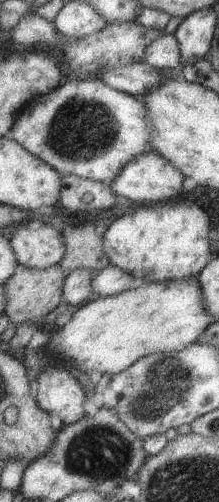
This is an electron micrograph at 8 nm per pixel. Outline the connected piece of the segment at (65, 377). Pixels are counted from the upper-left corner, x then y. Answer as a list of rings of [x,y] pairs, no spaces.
[[[45,366],[34,384],[37,405],[47,413],[59,415],[65,426],[85,417],[83,403],[86,393],[79,381],[63,367]]]

